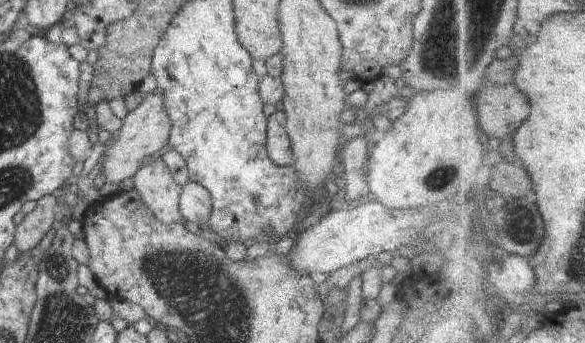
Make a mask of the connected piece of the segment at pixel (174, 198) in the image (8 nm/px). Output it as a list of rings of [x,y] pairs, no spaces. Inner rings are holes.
[[[161,154],[142,163],[136,172],[134,186],[143,204],[149,207],[159,222],[183,223],[179,210],[182,186],[171,177]]]

